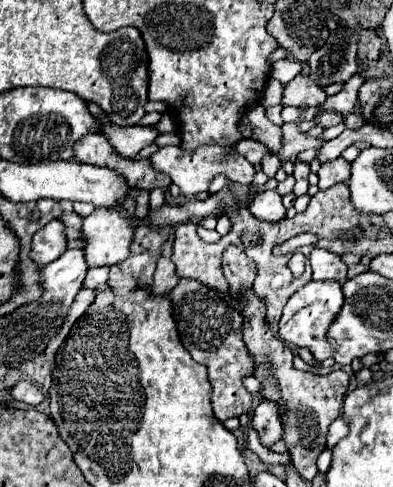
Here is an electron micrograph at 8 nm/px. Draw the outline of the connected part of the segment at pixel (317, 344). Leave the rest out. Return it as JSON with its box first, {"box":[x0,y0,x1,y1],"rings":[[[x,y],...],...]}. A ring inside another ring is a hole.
{"box":[279,281,343,361],"rings":[[[309,281],[287,301],[283,317],[279,321],[279,337],[289,345],[309,347],[319,361],[331,357],[333,351],[325,339],[325,333],[333,323],[333,319],[337,317],[341,305],[343,305],[343,291],[337,281]]]}

